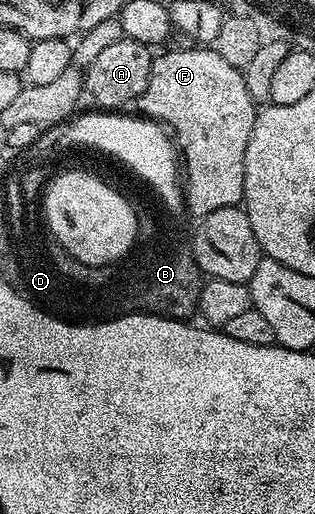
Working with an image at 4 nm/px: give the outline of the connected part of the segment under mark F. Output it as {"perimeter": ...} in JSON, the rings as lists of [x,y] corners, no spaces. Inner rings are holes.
{"perimeter":[[[192,49],[196,50],[172,50],[161,58],[160,55],[153,57],[150,84],[146,84],[146,92],[142,92],[134,106],[141,110],[139,113],[145,119],[163,124],[174,135],[175,145],[182,155],[183,173],[188,173],[187,213],[193,219],[201,220],[220,208],[241,205],[244,196],[246,144],[250,144],[250,132],[254,128],[258,106],[252,101],[250,92],[246,92],[246,80],[241,71],[226,64],[226,60],[222,60],[215,49]]]}

